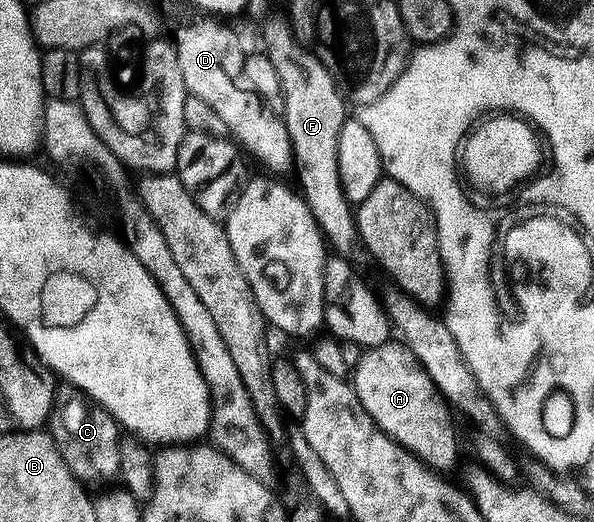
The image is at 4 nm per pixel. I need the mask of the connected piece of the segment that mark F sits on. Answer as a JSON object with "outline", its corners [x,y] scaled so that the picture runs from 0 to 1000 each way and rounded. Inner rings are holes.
{"outline":[[[471,31],[446,42],[441,96],[455,111],[475,165],[475,228],[488,257],[497,316],[507,330],[502,360],[551,466],[572,481],[567,485],[586,487],[579,483],[591,479],[603,446],[594,393],[579,381],[569,333],[569,257],[582,228],[582,192],[537,105],[527,94],[524,100],[510,92],[507,71],[493,59],[490,44]]]}

